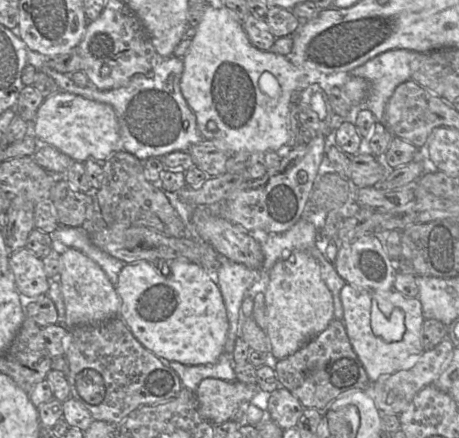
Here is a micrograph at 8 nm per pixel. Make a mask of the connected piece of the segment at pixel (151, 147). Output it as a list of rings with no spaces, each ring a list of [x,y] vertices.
[[[161,57],[150,72],[137,74],[127,85],[112,90],[99,90],[90,80],[85,88],[79,87],[69,76],[53,69],[47,69],[46,73],[56,81],[59,90],[112,106],[119,123],[120,147],[144,162],[150,157],[186,151],[205,140],[181,92],[183,70],[184,63],[179,57]]]

